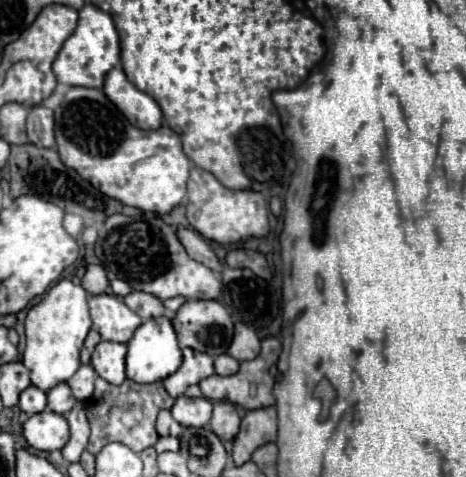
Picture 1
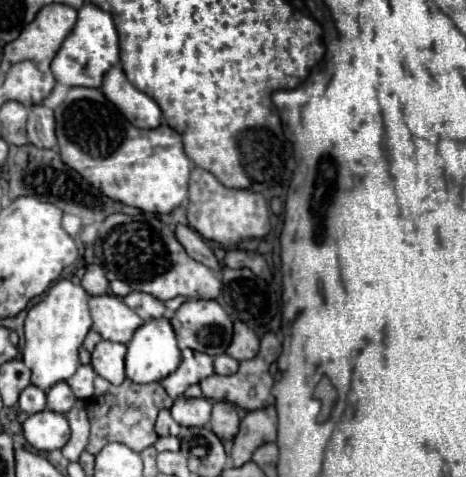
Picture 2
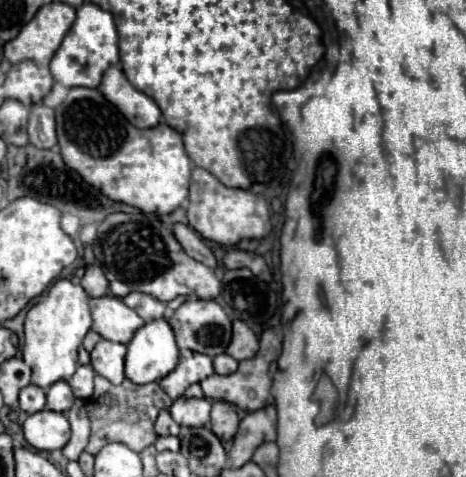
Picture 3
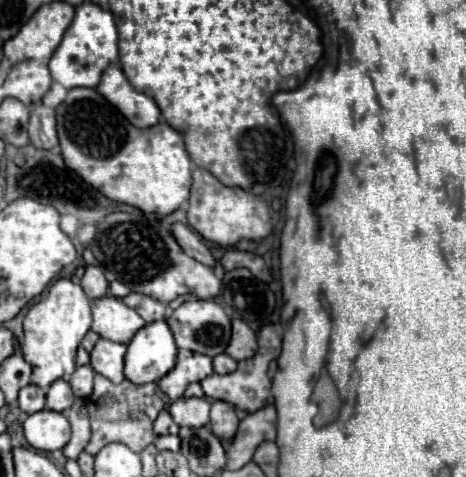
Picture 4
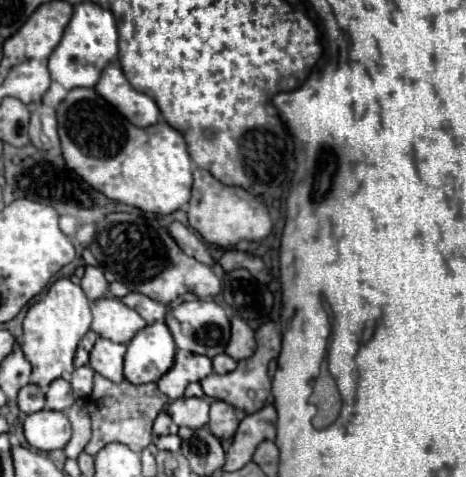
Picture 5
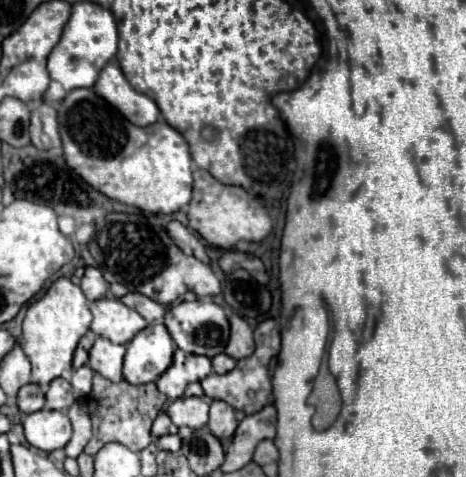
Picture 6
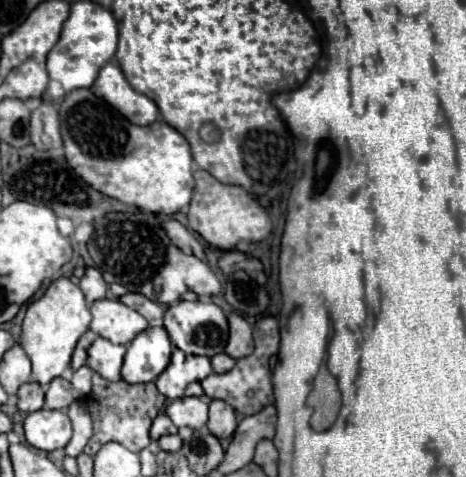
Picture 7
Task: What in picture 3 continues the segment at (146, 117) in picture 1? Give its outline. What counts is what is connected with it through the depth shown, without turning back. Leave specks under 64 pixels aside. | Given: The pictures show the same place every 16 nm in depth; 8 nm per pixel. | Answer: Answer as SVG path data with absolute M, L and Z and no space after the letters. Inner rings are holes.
M114 64L104 72L100 90L136 128L154 128L160 124L162 112L158 104L128 82L120 64Z

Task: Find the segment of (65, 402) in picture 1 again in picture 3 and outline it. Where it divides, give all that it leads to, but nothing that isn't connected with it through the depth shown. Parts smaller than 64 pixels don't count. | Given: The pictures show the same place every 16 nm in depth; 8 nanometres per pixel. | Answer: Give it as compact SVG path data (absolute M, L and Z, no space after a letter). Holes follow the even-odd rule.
M60 380L60 382L56 382L56 384L46 392L46 410L66 412L68 408L72 408L74 400L76 400L76 398L74 398L68 382Z

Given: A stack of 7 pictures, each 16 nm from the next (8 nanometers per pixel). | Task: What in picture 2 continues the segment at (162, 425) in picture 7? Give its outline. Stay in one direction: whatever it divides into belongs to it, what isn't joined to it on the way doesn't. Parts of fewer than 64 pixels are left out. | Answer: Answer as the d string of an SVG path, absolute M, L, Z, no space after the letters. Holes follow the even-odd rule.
M160 410L158 420L156 420L158 436L178 436L180 430L182 430L182 426L174 422L174 418L170 416L170 410Z

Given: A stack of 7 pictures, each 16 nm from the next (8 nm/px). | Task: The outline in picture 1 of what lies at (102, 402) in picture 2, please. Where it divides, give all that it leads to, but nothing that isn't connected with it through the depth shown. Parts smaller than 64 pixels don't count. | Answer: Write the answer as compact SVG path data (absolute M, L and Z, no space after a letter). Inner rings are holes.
M98 378L96 390L86 404L86 414L92 430L88 452L98 454L110 442L126 444L134 452L142 452L154 446L160 438L156 432L156 416L162 410L162 406L172 406L172 404L174 404L174 398L164 390L162 382L136 384L132 380L126 380L120 386L112 386L106 380Z

